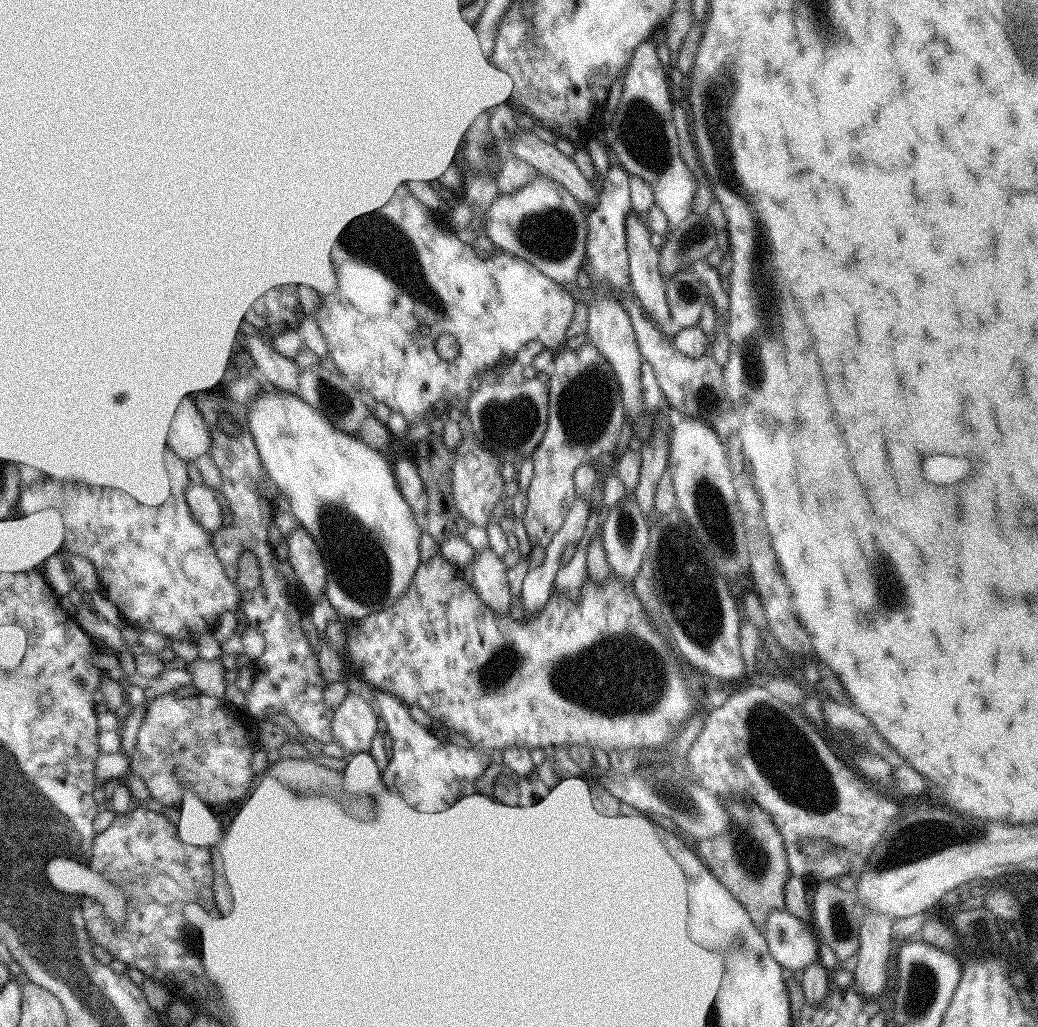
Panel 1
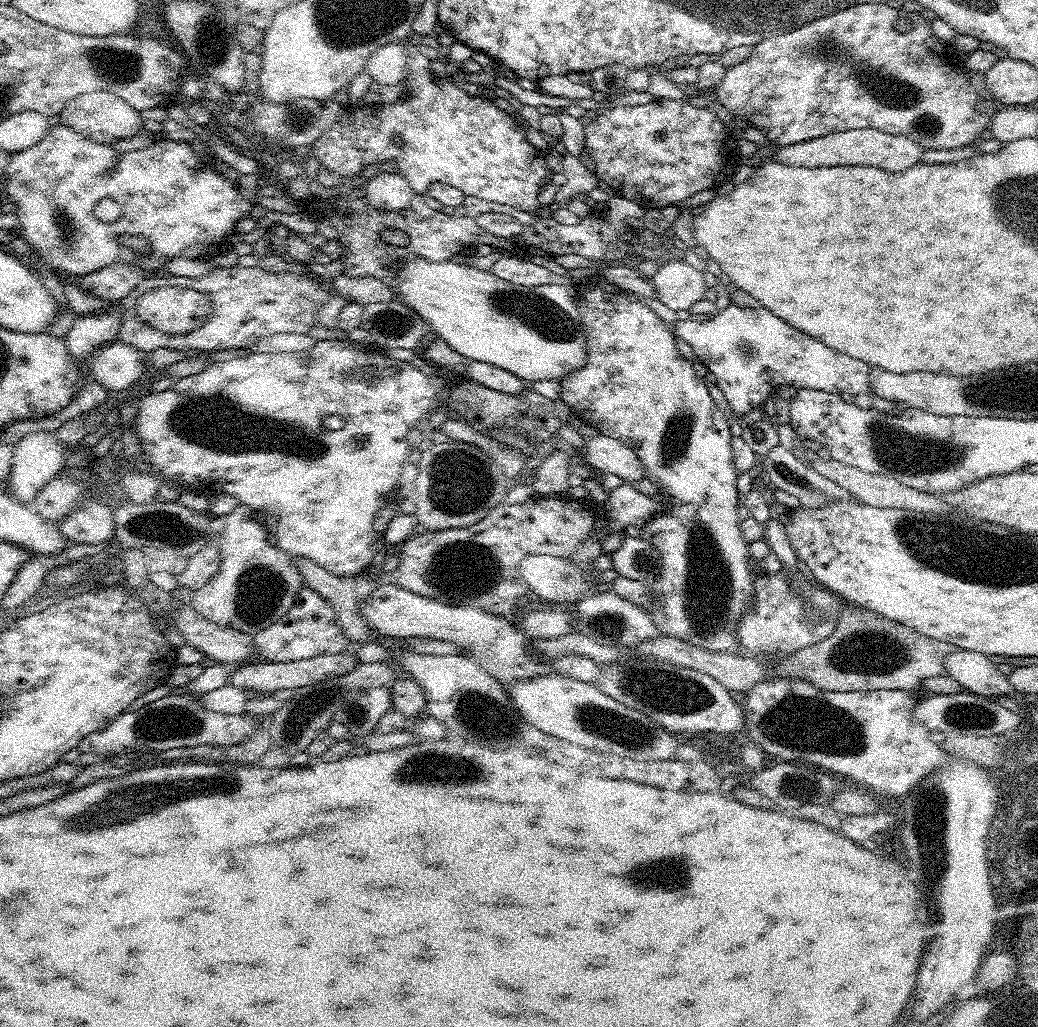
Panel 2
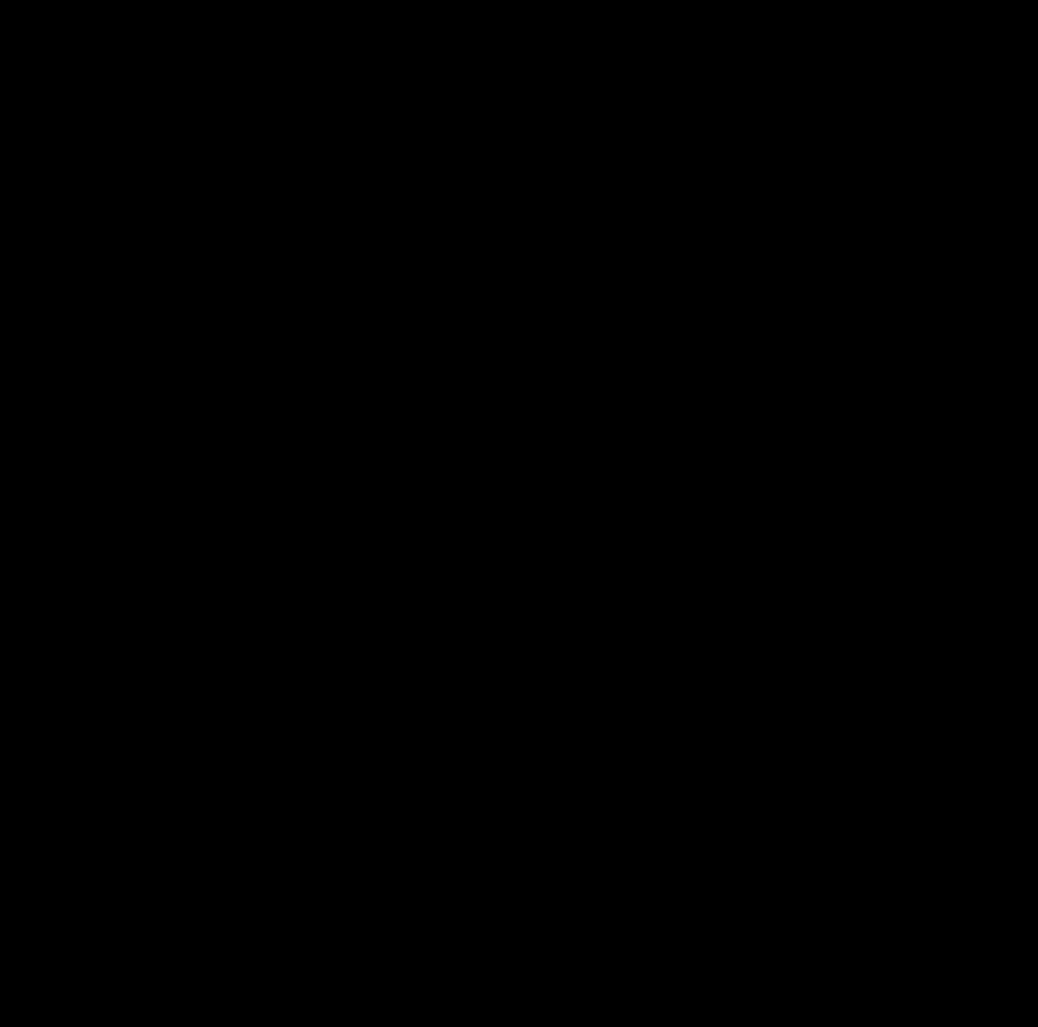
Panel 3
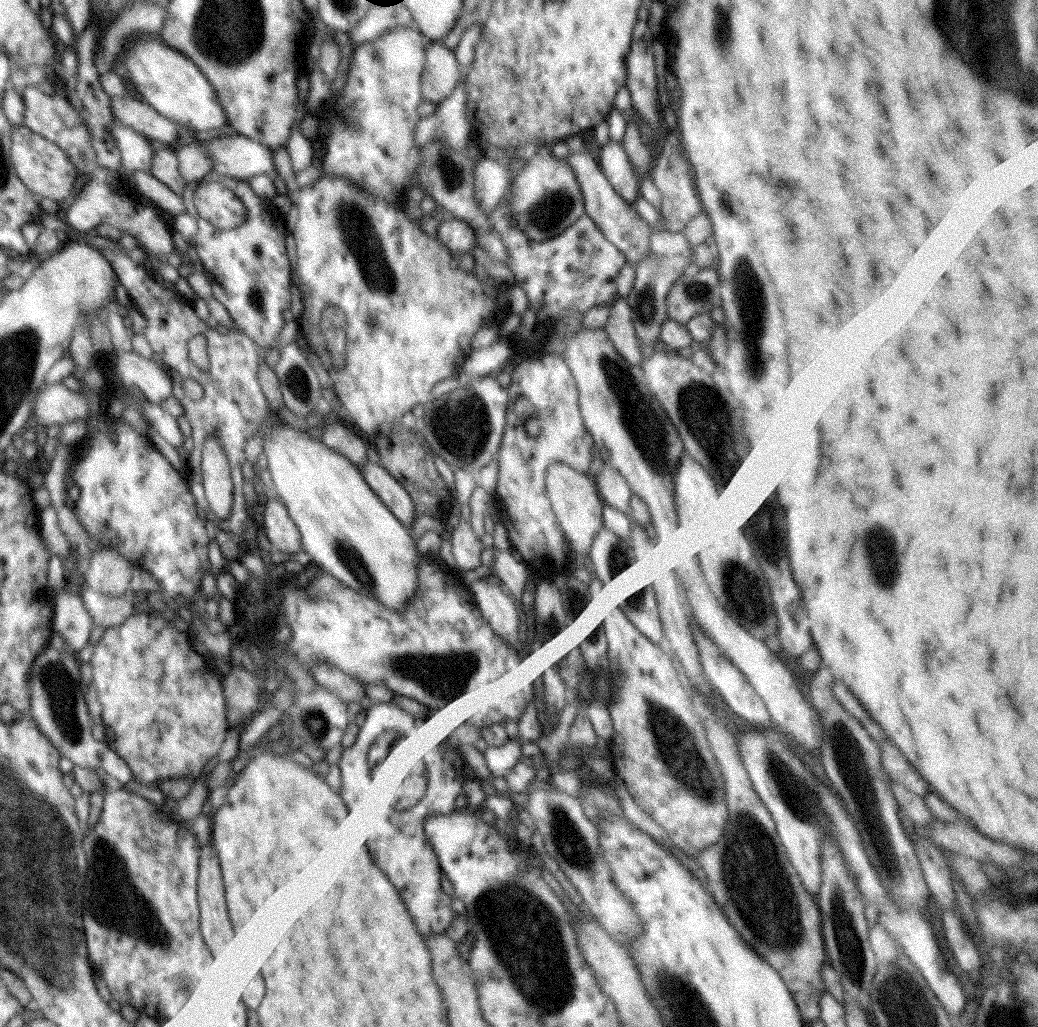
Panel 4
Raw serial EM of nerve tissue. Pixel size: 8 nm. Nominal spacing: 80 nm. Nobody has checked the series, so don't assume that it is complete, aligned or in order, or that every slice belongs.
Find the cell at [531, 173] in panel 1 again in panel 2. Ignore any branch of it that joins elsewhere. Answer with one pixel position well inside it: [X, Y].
[203, 565]

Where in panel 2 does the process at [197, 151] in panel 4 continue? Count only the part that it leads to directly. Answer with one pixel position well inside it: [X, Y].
[87, 334]

